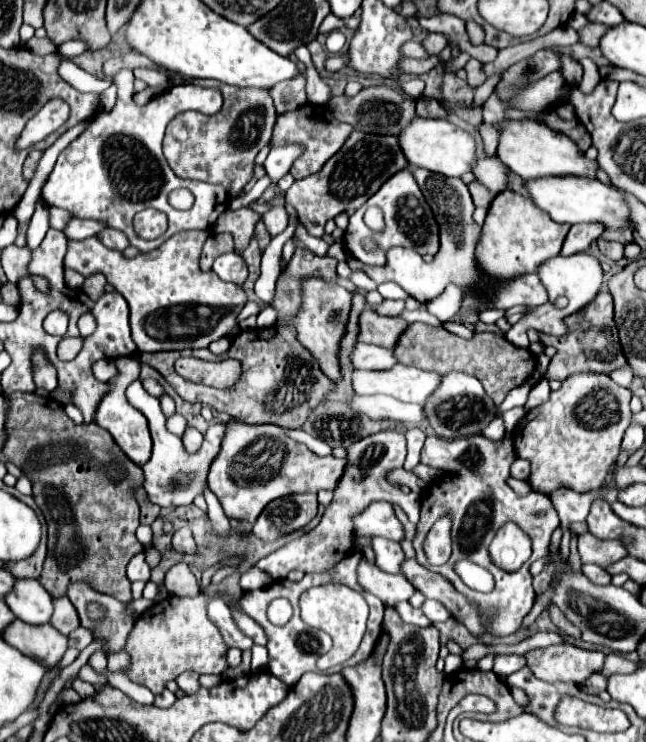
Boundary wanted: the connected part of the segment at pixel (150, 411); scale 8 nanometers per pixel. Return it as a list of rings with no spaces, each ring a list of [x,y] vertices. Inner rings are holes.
[[[137,379],[133,385],[127,387],[127,401],[139,409],[147,421],[149,421],[149,429],[151,429],[151,437],[153,437],[153,455],[149,459],[149,463],[145,463],[143,471],[145,471],[145,491],[151,499],[151,503],[157,503],[161,507],[171,507],[171,505],[189,505],[193,503],[195,495],[203,493],[203,485],[205,485],[205,477],[209,471],[211,461],[215,459],[219,447],[221,447],[221,439],[225,433],[225,425],[223,423],[215,423],[209,427],[209,431],[205,433],[205,441],[201,445],[201,451],[197,455],[189,455],[181,443],[181,439],[173,433],[169,433],[167,425],[165,425],[165,415],[161,411],[161,403],[157,397],[151,397],[141,381]],[[211,449],[211,459],[209,459],[209,451]]]

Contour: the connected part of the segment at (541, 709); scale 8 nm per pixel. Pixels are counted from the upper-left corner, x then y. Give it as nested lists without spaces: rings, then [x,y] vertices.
[[[527,666],[509,675],[506,679],[506,684],[509,687],[521,687],[531,699],[531,703],[525,707],[525,711],[533,713],[533,715],[539,715],[549,725],[555,725],[555,711],[557,711],[559,701],[565,695],[577,697],[577,699],[583,699],[583,701],[589,701],[589,703],[595,703],[595,705],[603,705],[603,701],[599,697],[591,697],[591,695],[581,693],[575,683],[545,683],[545,681],[537,681],[535,675],[529,671]]]

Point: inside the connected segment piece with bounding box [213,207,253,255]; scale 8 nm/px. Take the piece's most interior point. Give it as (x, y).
(239, 223)

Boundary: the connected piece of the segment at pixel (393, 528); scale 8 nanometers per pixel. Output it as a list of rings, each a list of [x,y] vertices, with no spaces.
[[[381,501],[371,503],[369,509],[365,509],[361,515],[357,515],[357,519],[353,519],[353,523],[355,523],[357,535],[385,537],[385,539],[391,539],[397,543],[401,543],[405,539],[403,525],[395,517],[391,503],[381,503]]]

